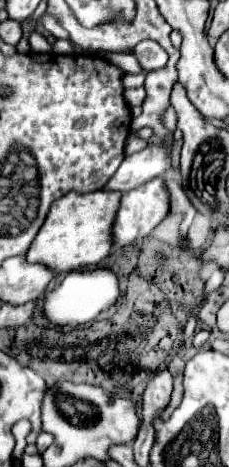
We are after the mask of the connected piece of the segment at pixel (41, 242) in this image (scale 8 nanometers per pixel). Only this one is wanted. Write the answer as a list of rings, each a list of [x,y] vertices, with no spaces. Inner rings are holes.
[[[93,191],[93,193],[67,193],[63,199],[57,199],[49,215],[31,243],[33,247],[27,251],[27,259],[35,263],[45,263],[47,267],[53,267],[59,273],[69,273],[73,269],[83,269],[91,265],[99,265],[105,257],[111,255],[115,249],[115,239],[113,239],[113,223],[119,211],[121,203],[119,191]]]

